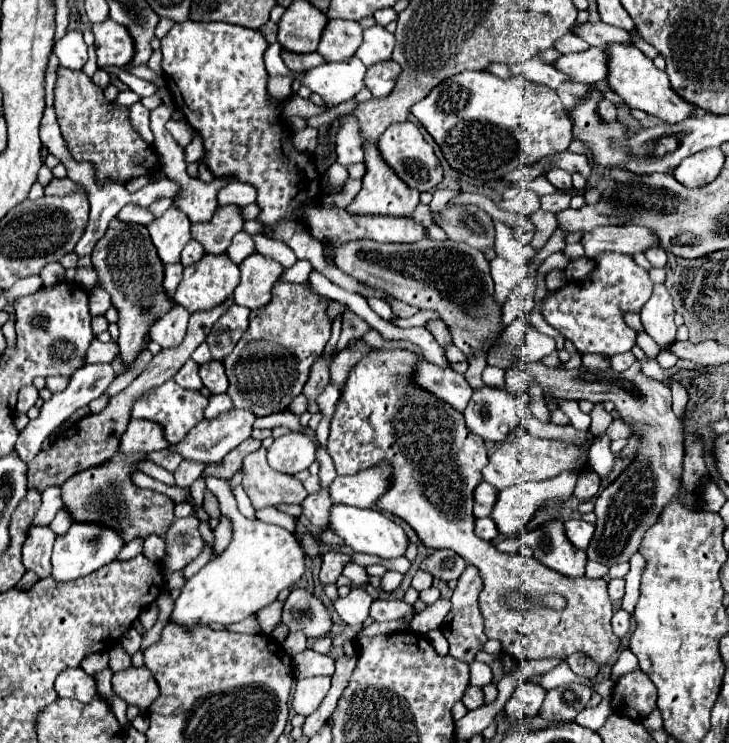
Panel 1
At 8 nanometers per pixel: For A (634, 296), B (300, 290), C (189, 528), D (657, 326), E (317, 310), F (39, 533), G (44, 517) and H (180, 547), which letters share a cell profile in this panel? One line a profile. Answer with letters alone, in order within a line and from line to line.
A
B E
C H
D
F
G

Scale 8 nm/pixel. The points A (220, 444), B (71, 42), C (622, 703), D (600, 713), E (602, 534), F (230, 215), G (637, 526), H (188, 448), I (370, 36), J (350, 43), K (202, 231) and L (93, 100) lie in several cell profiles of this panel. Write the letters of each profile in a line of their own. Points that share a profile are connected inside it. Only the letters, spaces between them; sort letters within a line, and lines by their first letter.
A H
B
C
D
E G
F K
I
J
L

